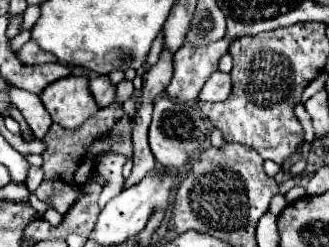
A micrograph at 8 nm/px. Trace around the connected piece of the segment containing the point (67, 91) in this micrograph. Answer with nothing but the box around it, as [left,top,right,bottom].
[42,77,98,129]

